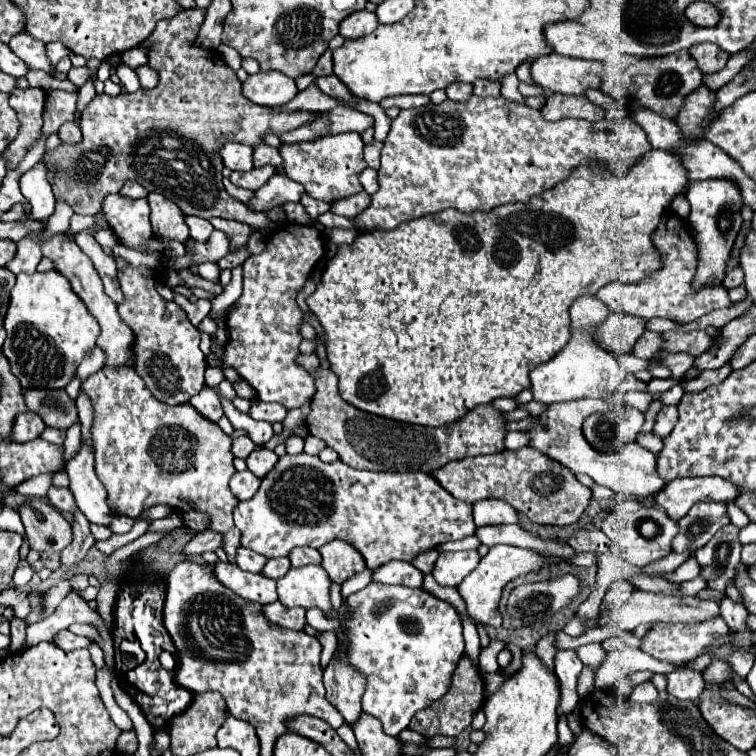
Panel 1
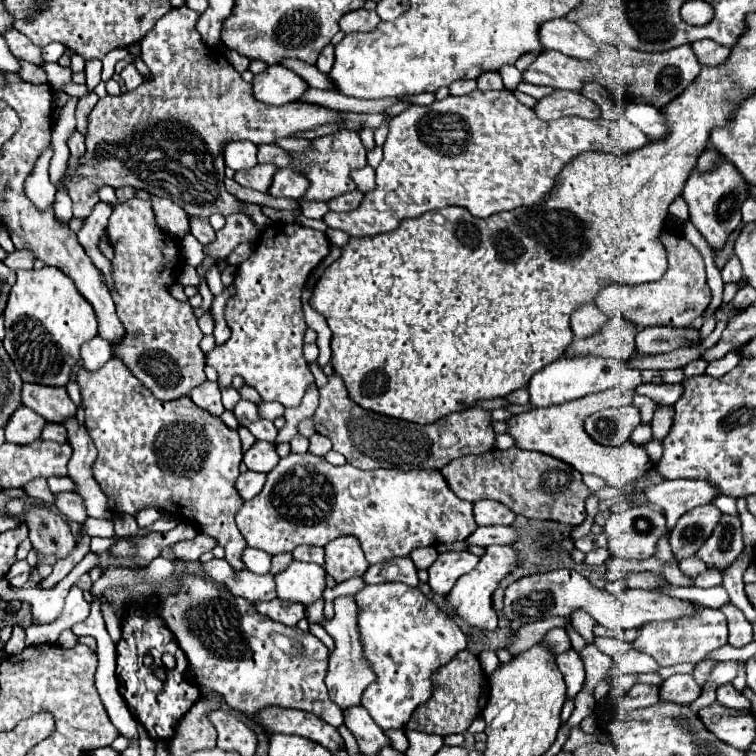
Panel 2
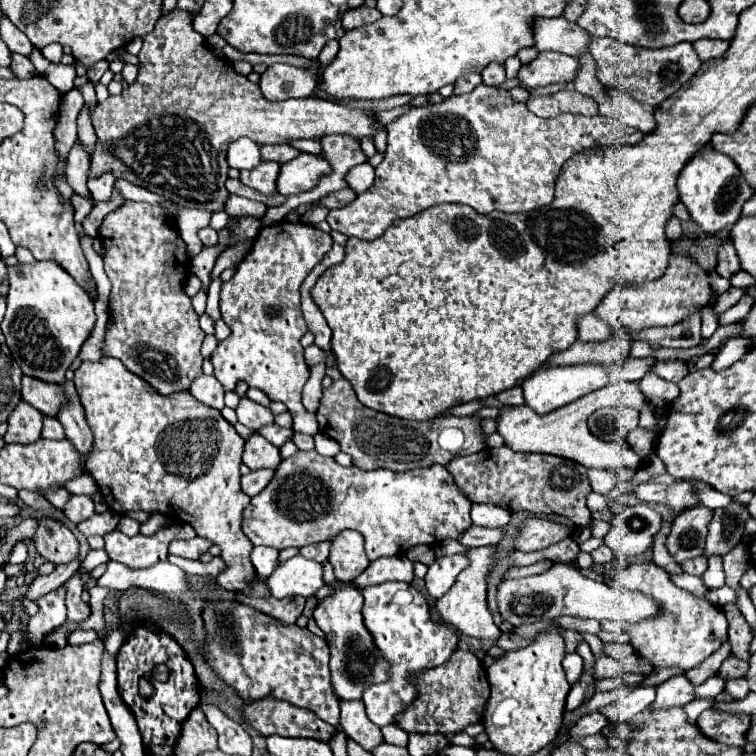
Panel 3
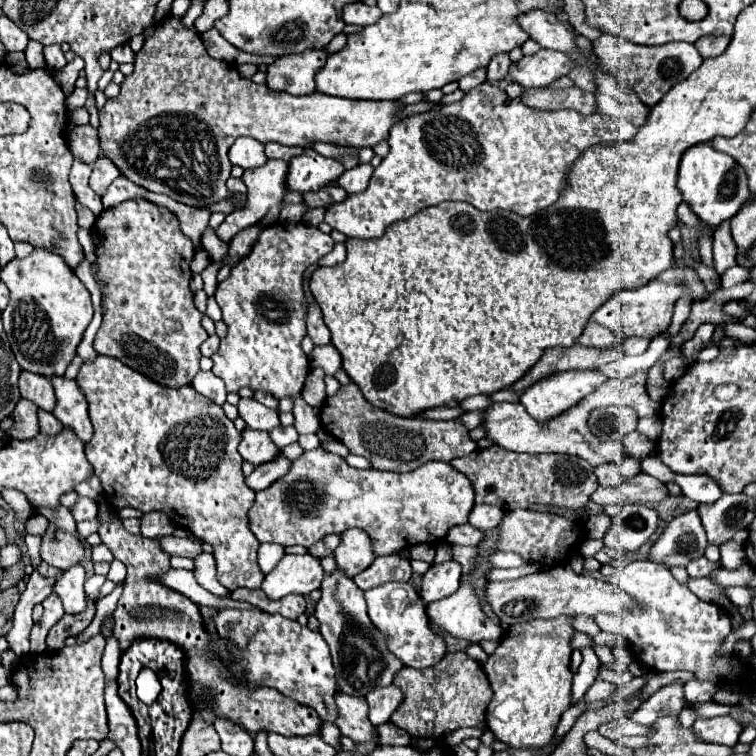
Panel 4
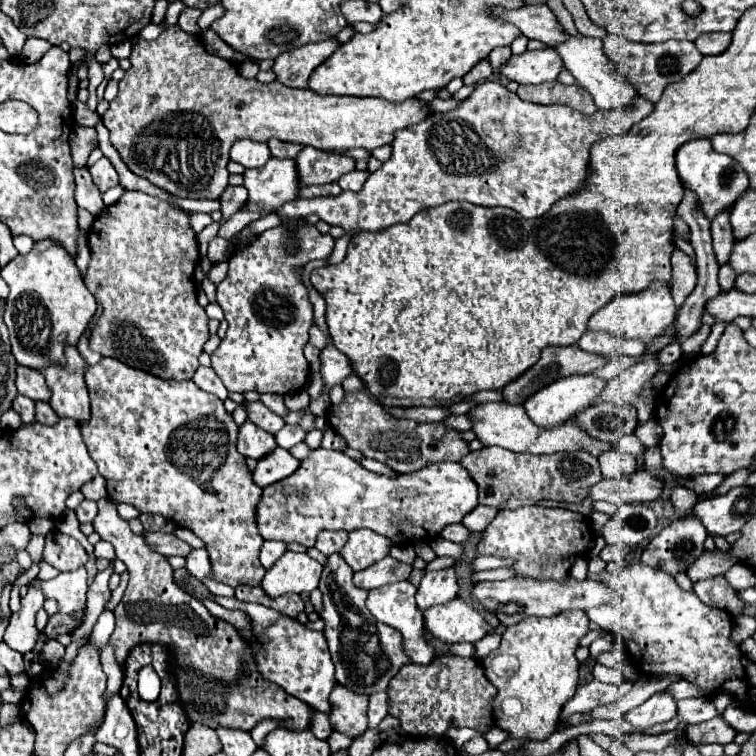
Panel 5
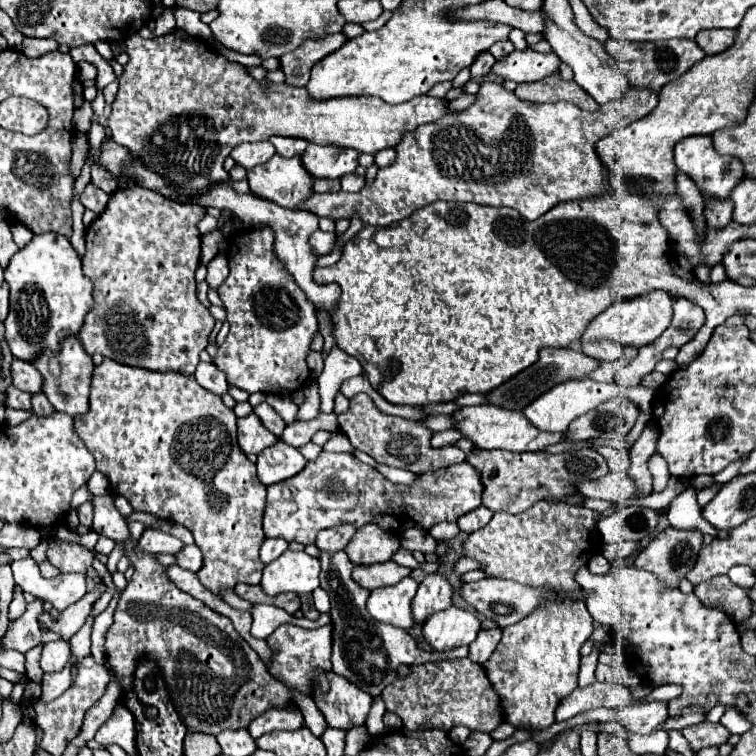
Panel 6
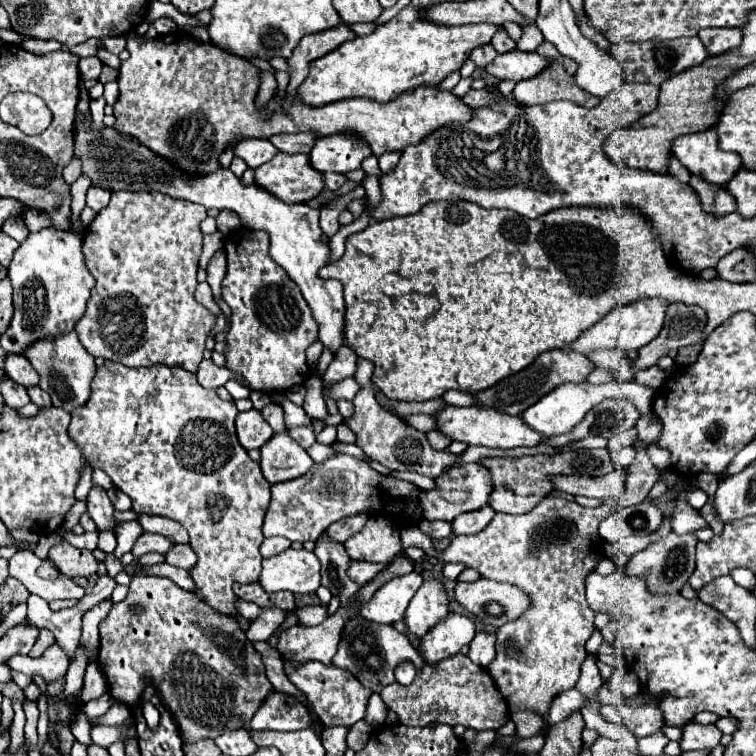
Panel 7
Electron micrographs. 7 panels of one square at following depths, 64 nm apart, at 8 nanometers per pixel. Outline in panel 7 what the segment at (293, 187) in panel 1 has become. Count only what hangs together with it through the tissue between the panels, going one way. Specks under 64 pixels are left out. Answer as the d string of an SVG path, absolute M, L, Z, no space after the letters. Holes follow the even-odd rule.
M338 132L316 140L310 152L310 162L322 174L348 174L350 170L358 170L362 166L362 160L368 156L372 156L372 150L364 138L352 132Z

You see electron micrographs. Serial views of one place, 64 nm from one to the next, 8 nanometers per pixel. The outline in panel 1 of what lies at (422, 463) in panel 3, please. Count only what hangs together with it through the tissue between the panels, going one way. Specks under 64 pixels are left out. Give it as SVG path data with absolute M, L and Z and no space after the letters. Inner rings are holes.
M318 370L316 394L312 402L312 412L306 418L308 432L322 438L328 448L340 454L340 460L358 470L388 470L388 472L434 472L450 460L460 460L466 456L494 454L504 450L504 418L502 412L494 410L490 404L476 406L464 414L458 422L444 424L438 428L416 426L406 422L388 420L382 416L356 410L352 404L344 402L338 390L338 376L332 370Z

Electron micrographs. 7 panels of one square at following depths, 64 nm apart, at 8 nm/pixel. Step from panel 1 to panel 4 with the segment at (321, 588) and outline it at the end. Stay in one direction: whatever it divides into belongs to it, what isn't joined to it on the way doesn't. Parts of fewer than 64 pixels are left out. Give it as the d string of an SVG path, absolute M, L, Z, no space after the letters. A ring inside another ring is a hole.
M284 554L276 568L266 574L262 590L268 598L278 600L286 594L310 594L320 588L324 570L320 562L310 554Z

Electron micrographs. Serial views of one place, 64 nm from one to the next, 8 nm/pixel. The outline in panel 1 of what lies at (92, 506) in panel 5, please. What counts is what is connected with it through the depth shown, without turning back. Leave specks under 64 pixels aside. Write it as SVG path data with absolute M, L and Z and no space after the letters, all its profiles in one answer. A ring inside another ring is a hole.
M50 488L48 490L48 500L50 500L50 504L56 508L56 510L60 510L60 512L70 512L70 514L74 514L74 512L78 512L78 506L76 506L76 502L74 502L74 494L68 490L68 488Z

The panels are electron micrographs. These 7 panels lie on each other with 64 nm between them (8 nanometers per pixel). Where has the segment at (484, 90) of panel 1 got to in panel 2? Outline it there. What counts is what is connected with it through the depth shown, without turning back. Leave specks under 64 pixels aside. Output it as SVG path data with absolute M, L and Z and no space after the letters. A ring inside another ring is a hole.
M486 70L478 76L478 90L500 90L500 88L504 88L504 84L498 70Z

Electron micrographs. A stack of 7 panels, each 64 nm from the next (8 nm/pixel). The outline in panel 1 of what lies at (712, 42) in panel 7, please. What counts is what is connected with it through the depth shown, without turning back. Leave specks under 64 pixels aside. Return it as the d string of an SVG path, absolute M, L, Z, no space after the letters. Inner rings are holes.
M702 42L702 44L694 44L690 48L690 54L692 58L698 62L698 68L704 72L704 74L712 74L712 72L718 72L726 66L730 54L726 54L722 48L714 46L712 42Z

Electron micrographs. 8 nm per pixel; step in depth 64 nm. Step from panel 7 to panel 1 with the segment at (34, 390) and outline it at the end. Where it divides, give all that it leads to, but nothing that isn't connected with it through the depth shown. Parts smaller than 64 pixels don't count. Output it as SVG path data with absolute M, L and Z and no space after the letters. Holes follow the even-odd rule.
M46 428L42 432L42 438L48 440L48 442L54 442L54 444L64 444L64 438L66 438L66 430L56 430L56 428Z

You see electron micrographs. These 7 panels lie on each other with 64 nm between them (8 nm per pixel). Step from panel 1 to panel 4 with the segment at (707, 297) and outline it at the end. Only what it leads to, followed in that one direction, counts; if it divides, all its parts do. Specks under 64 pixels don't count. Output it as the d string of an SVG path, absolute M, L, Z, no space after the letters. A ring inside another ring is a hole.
M674 266L666 272L662 272L656 280L648 282L642 288L636 290L620 290L618 294L614 294L606 304L602 304L594 314L592 314L592 322L606 326L618 340L626 340L632 336L640 336L640 338L656 338L658 334L662 334L670 320L672 320L672 312L674 312L674 302L678 298L678 284L688 284L692 288L690 298L696 298L704 292L702 282L696 278L692 268L680 268Z

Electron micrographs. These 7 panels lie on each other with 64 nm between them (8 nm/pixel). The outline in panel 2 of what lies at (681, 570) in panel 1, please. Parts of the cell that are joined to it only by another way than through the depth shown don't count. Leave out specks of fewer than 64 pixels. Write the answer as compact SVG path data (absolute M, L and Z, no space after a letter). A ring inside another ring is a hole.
M686 558L686 560L682 560L680 562L680 570L686 574L686 576L690 576L690 578L696 578L698 574L702 574L704 572L704 562L700 560L700 558Z

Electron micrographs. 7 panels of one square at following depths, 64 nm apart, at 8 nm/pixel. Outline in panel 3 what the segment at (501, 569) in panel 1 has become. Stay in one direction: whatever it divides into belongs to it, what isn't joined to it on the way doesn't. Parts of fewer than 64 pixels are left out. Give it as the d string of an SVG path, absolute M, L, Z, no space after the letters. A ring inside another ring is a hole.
M468 548L466 558L470 560L468 568L464 568L458 576L458 582L454 584L454 588L450 588L450 594L444 594L442 598L436 600L434 610L438 614L438 618L448 624L452 630L466 634L466 636L474 636L474 638L490 638L490 640L498 640L502 636L500 628L494 624L492 614L488 612L486 606L486 574L492 566L492 548Z

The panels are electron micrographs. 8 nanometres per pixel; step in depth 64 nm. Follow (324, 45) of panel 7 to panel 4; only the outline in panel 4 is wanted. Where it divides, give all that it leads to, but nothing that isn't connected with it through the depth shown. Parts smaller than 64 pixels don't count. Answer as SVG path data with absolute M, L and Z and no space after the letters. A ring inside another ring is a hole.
M308 48L302 54L280 56L268 66L266 84L290 94L310 94L314 90L314 74L324 66L326 58L326 48Z

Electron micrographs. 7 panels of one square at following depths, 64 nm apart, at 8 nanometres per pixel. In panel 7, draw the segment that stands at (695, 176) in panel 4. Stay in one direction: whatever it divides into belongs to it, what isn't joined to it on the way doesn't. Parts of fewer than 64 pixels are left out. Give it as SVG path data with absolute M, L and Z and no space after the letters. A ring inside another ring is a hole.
M716 126L678 136L672 142L672 152L692 174L702 176L712 184L726 184L742 166L738 154L720 150Z

